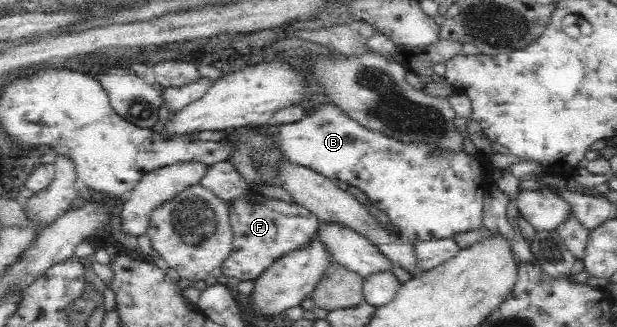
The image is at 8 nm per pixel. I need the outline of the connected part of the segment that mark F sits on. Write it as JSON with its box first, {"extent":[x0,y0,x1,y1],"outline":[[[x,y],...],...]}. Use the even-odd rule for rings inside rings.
{"extent":[222,196,319,280],"outline":[[[247,196],[234,200],[229,207],[229,222],[233,231],[232,250],[222,262],[223,273],[240,280],[256,280],[264,270],[290,250],[308,244],[319,230],[318,218],[307,208],[270,199],[264,204],[254,204]]]}

